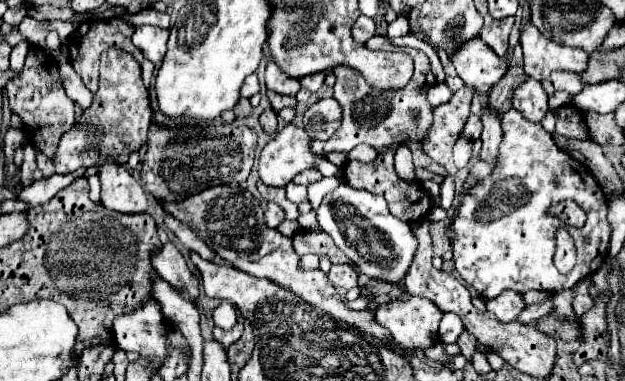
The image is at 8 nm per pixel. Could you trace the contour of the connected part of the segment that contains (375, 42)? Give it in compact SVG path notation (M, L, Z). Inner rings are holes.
M383 35L371 37L365 45L367 45L369 49L383 49L383 51L397 51L397 49L401 49L401 47L397 47L397 45L391 45L391 43L387 41L387 37L383 37Z

